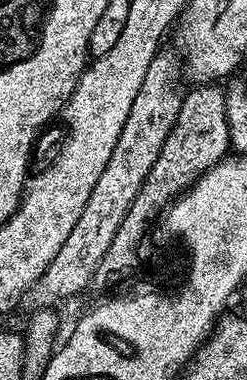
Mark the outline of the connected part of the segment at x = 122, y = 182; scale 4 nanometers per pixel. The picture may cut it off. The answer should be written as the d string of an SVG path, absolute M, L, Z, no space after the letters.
M158 52L151 59L143 87L139 87L139 95L135 95L135 104L131 106L131 115L127 115L127 123L123 123L119 143L115 143L111 160L107 162L103 175L99 175L95 182L91 199L87 199L87 207L83 207L83 215L79 215L71 235L67 235L67 243L59 247L59 255L51 259L44 275L21 297L20 304L26 305L26 310L60 306L60 301L93 285L95 271L99 263L103 263L103 255L107 255L111 239L115 239L115 231L119 231L119 223L123 223L123 215L127 215L127 207L131 207L151 167L155 167L155 159L159 159L159 151L163 151L163 143L167 135L171 135L171 127L175 127L175 119L179 115L183 98L181 81L177 78L179 61L176 56L173 58L165 52Z

